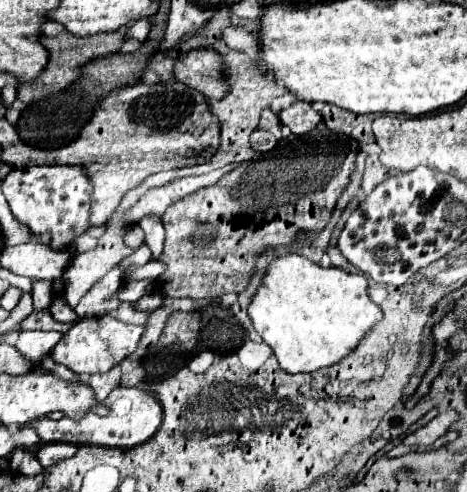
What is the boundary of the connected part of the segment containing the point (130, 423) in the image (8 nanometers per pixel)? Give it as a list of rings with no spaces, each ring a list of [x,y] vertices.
[[[117,387],[117,389],[113,389],[109,393],[109,397],[105,399],[105,405],[109,407],[105,417],[99,417],[97,413],[89,411],[79,421],[73,421],[73,419],[67,419],[67,417],[53,421],[49,417],[43,417],[43,419],[37,419],[29,425],[33,425],[39,431],[39,437],[45,443],[57,443],[59,441],[59,443],[71,443],[71,445],[101,445],[101,447],[123,447],[123,449],[145,443],[147,439],[153,437],[153,433],[161,425],[163,411],[161,411],[159,401],[151,393],[147,393],[139,387]]]

